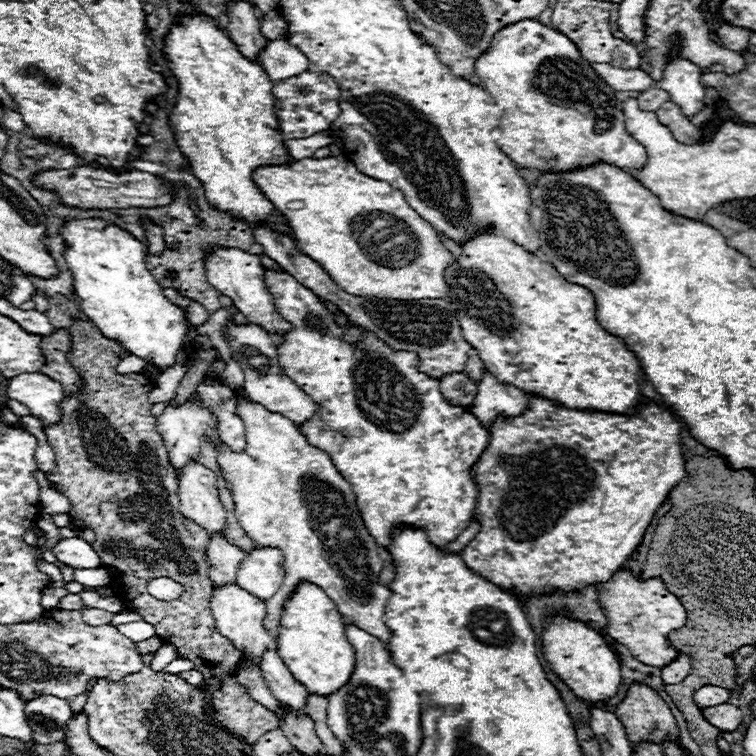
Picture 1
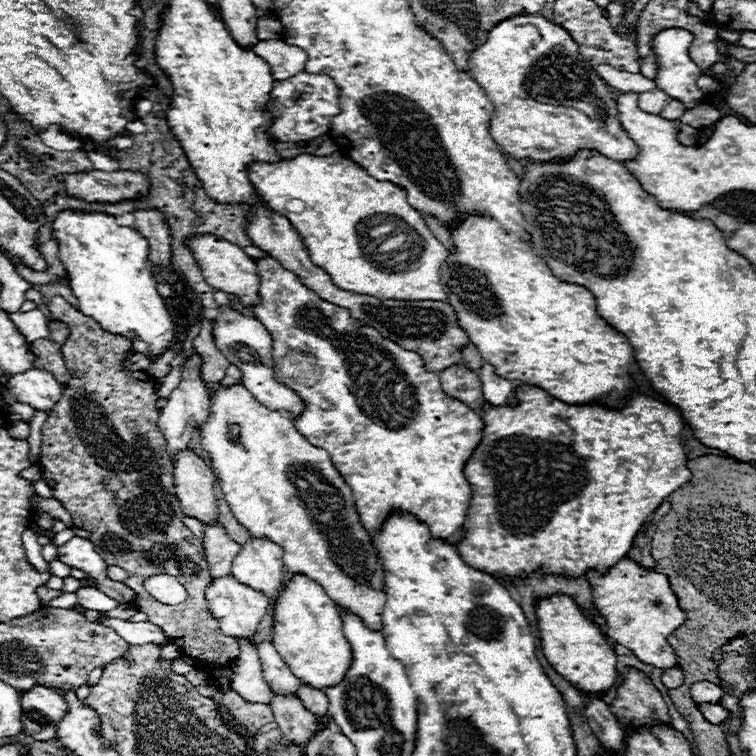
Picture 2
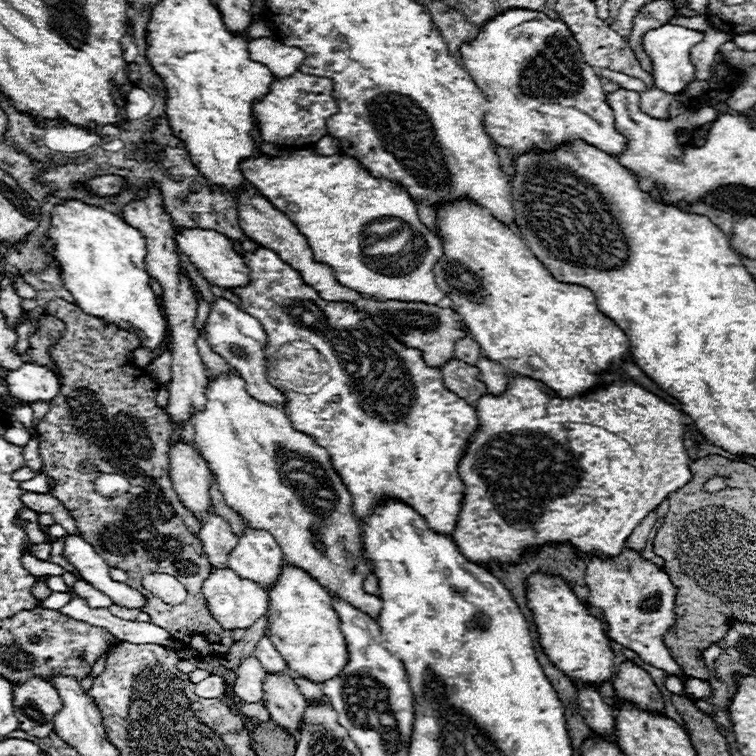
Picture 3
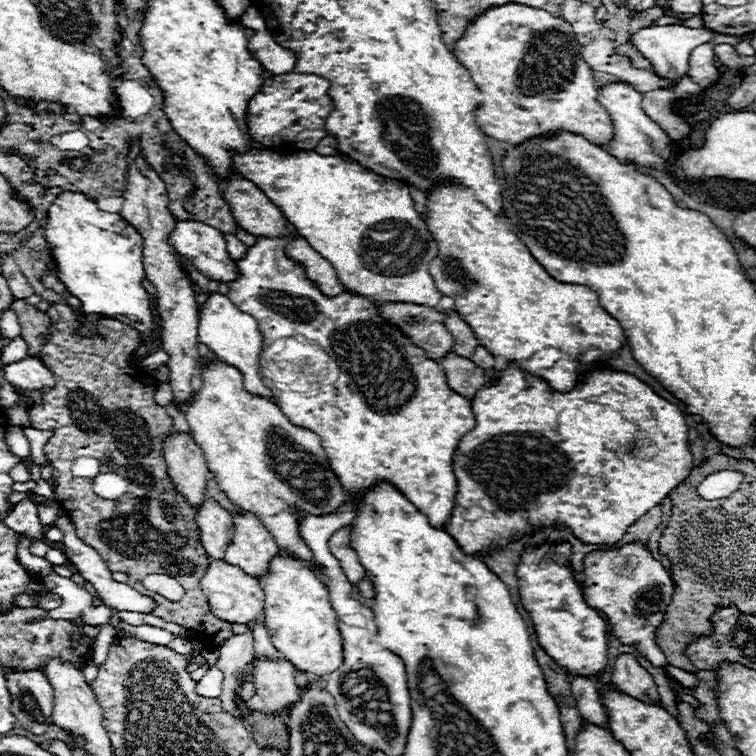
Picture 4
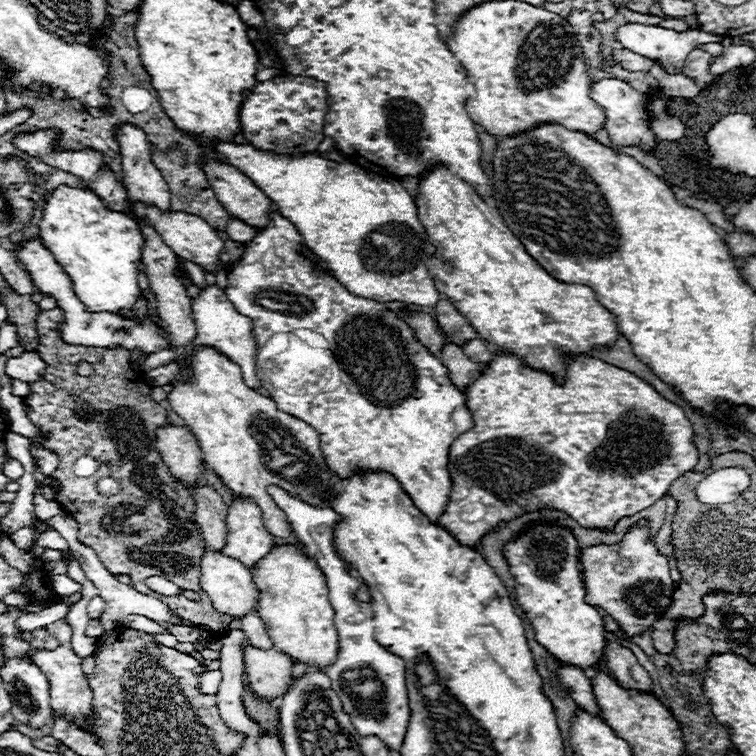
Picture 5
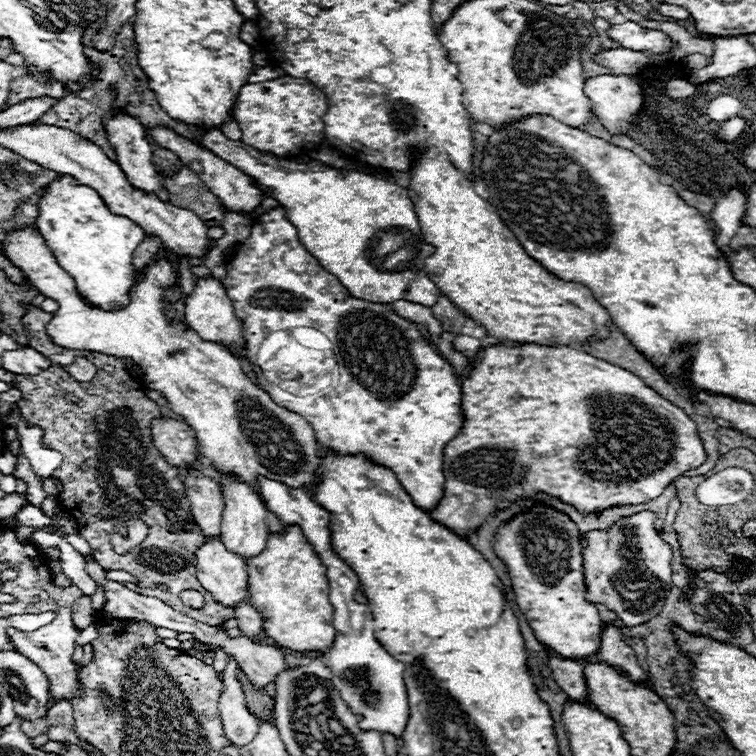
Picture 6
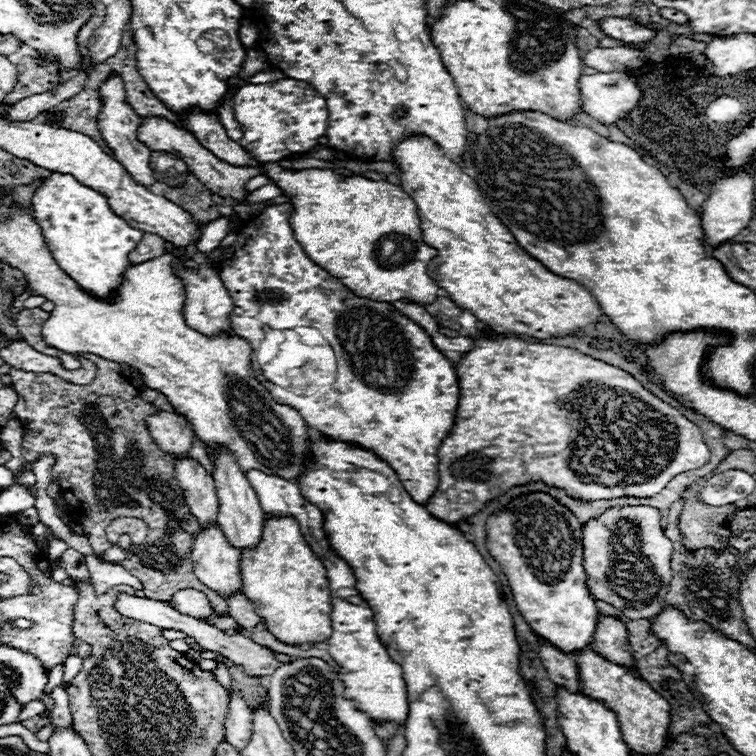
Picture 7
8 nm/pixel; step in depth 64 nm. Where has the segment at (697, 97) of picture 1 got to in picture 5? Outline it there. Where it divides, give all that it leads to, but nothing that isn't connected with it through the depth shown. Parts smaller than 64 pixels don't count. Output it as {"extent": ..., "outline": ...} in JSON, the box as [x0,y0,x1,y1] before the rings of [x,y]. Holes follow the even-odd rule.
{"extent":[614,24,722,74],"outline":[[[624,24],[624,26],[618,28],[618,32],[614,36],[624,48],[634,50],[634,52],[658,62],[668,74],[680,74],[684,70],[684,62],[688,58],[688,52],[692,52],[698,44],[708,44],[708,42],[722,40],[722,36],[712,34],[712,32],[704,32],[700,28],[690,28],[686,32],[676,32],[676,30],[670,30],[670,28],[644,26],[644,24]]]}

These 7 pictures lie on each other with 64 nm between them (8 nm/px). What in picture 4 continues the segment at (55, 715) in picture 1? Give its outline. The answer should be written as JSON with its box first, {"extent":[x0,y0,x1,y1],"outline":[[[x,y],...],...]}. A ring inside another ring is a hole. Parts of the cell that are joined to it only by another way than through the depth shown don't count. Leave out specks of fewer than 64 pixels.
{"extent":[6,672,54,734],"outline":[[[6,672],[6,680],[8,680],[8,690],[12,696],[12,714],[18,718],[18,724],[32,732],[32,734],[44,734],[48,730],[48,726],[52,724],[52,710],[54,710],[54,690],[50,686],[50,682],[46,680],[46,676],[42,672]]]}

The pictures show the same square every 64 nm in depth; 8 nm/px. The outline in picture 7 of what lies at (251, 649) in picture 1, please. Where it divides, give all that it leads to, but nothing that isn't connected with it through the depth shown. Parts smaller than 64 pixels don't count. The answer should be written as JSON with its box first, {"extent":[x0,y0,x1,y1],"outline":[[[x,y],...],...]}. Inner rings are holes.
{"extent":[190,526,242,598],"outline":[[[216,526],[204,528],[194,544],[190,560],[194,562],[194,572],[202,584],[218,592],[222,598],[242,592],[240,580],[240,550],[232,548],[222,530]]]}

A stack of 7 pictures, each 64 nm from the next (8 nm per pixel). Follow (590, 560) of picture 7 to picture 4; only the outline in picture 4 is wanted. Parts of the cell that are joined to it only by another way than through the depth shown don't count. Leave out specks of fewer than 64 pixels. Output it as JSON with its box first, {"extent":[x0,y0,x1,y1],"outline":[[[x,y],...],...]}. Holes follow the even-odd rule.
{"extent":[584,542,674,668],"outline":[[[634,542],[616,550],[596,550],[584,560],[584,600],[590,608],[598,608],[606,614],[612,634],[628,646],[634,646],[638,654],[648,658],[656,668],[668,664],[666,654],[658,650],[656,630],[662,624],[666,608],[670,606],[674,584],[668,570],[652,558],[646,546]]]}

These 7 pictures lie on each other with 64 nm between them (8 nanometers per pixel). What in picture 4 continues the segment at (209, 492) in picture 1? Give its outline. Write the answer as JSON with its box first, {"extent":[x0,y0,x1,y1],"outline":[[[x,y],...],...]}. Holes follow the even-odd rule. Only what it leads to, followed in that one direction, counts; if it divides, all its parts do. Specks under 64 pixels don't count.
{"extent":[164,434,212,508],"outline":[[[170,434],[164,442],[164,460],[168,464],[170,480],[194,508],[206,500],[206,482],[212,476],[206,468],[202,450],[190,434]]]}

